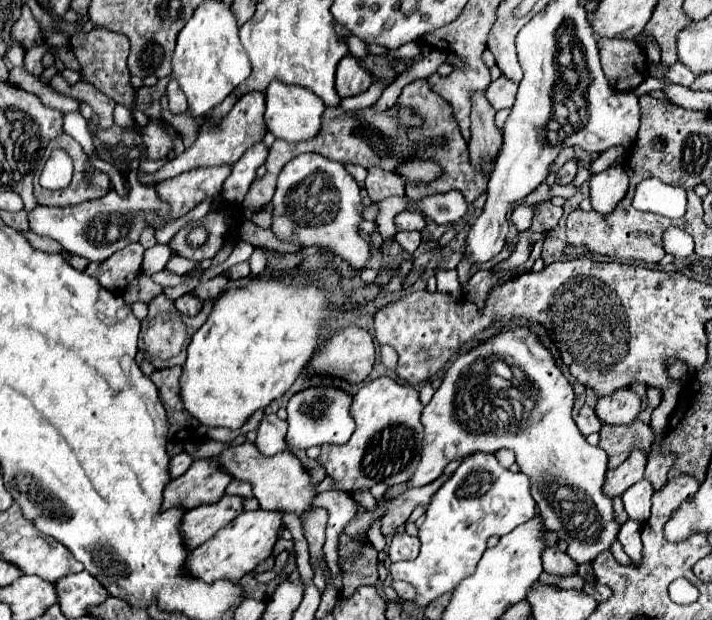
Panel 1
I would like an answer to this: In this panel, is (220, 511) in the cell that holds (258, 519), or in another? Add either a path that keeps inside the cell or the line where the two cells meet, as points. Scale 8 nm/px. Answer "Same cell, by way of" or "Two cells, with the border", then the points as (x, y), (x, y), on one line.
Two cells, with the border (190, 551), (198, 548), (207, 540), (212, 539), (218, 531), (221, 531), (221, 528), (228, 526), (233, 520), (237, 519), (237, 516), (244, 512)

